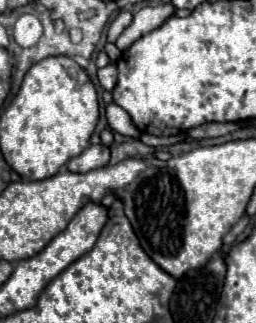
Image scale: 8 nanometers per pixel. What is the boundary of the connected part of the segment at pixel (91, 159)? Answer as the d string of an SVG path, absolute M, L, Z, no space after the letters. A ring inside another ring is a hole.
M92 144L80 156L68 162L68 170L70 172L90 172L100 166L106 166L108 160L110 160L110 148L104 144Z

